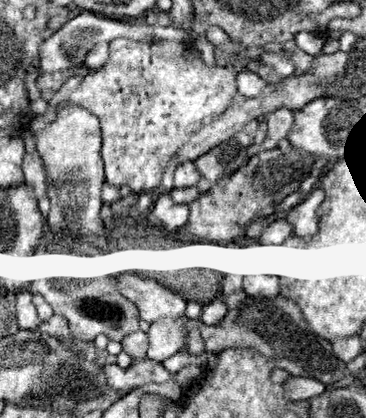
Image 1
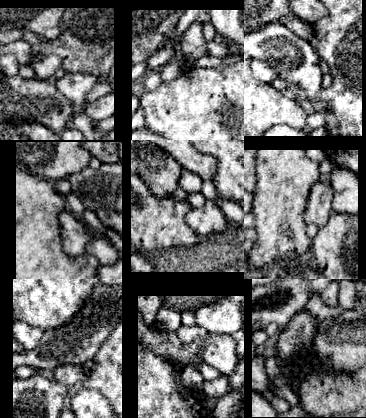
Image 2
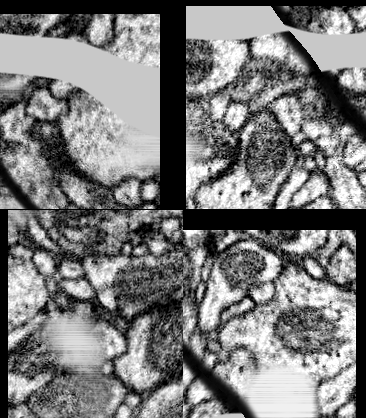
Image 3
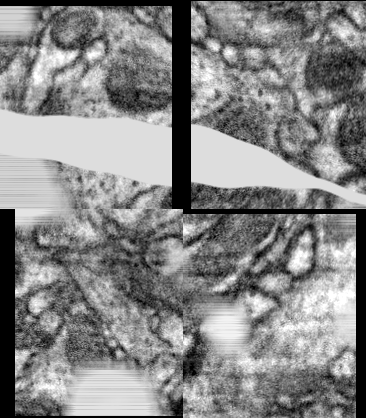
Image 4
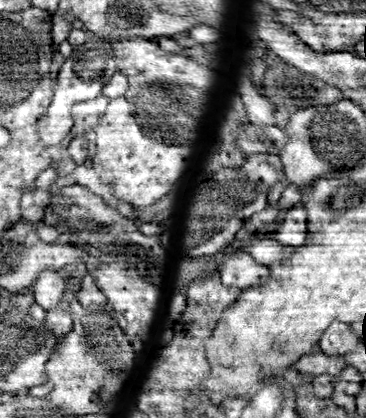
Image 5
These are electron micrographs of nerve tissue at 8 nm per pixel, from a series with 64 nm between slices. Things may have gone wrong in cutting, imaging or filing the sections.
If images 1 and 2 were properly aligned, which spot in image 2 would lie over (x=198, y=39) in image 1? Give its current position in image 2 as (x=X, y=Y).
(x=175, y=66)

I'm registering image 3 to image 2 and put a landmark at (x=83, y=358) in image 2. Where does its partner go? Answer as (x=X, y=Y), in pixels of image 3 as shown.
(x=71, y=199)

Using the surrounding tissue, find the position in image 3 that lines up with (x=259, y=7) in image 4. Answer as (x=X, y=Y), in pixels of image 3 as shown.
(x=71, y=215)

